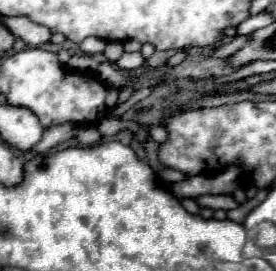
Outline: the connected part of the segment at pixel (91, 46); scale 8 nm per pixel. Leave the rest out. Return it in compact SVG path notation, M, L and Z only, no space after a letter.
M85 38L81 44L79 44L79 50L83 54L99 54L105 50L105 42L101 42L99 38Z

